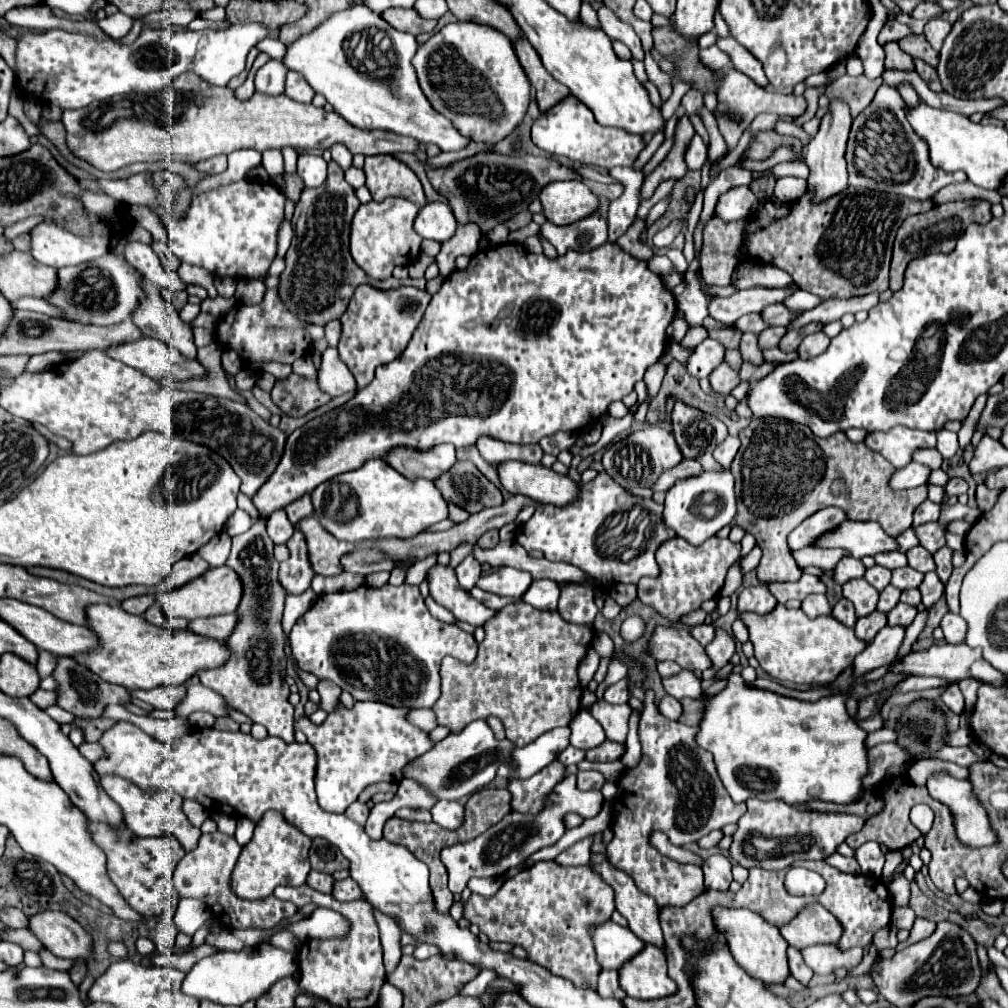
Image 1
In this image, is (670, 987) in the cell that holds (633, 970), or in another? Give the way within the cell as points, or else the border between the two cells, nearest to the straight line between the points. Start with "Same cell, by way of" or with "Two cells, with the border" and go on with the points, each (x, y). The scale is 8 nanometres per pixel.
Same cell, by way of (661, 981)

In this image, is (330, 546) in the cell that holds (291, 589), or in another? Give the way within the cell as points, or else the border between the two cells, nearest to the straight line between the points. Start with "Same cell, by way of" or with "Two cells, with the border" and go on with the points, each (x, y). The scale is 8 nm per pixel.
Two cells, with the border (295, 531), (301, 531), (304, 534), (307, 543), (310, 565), (312, 566), (314, 573), (317, 574)

